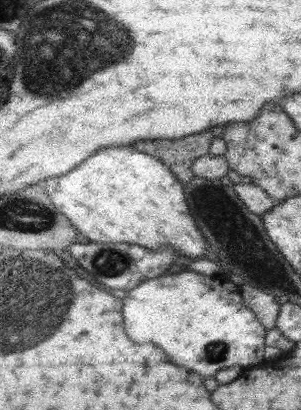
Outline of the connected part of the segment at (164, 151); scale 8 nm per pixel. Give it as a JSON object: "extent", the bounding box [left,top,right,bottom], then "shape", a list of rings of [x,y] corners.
{"extent":[132,130,213,182],"shape":[[[203,130],[184,138],[170,140],[156,138],[132,144],[138,152],[144,152],[161,160],[180,181],[190,182],[195,176],[191,166],[195,158],[208,154],[213,136],[211,131]]]}

